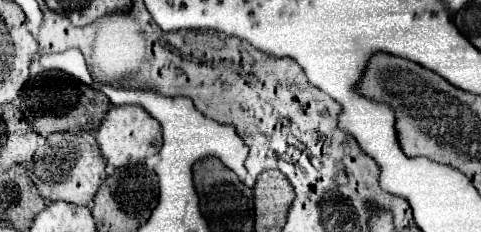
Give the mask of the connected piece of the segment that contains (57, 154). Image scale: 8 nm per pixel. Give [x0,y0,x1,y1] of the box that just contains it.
[28,132,106,206]

